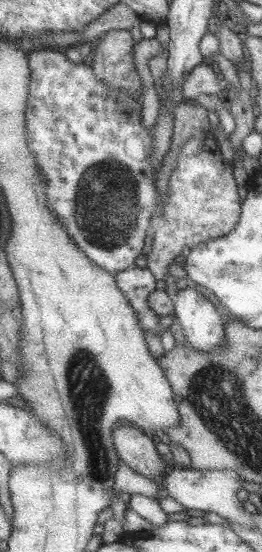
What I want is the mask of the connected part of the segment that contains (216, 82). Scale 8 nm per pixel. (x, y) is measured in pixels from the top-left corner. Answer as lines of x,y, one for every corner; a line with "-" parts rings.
201,62
183,76
181,97
195,99
199,94
219,95
227,88
228,82
222,76
215,75
212,67

